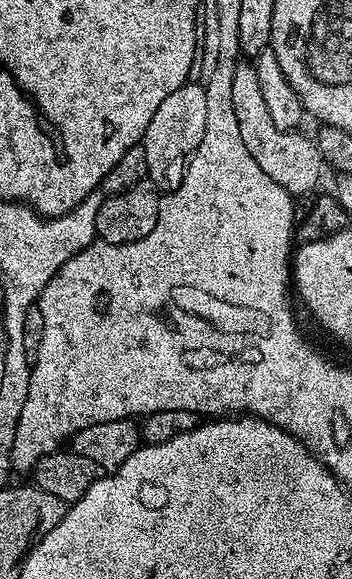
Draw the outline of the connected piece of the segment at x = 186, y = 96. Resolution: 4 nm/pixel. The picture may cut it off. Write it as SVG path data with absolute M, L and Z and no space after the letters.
M188 82L171 92L151 118L141 141L147 159L148 181L162 192L172 192L181 184L177 163L192 157L202 143L207 120L207 96L202 83Z

